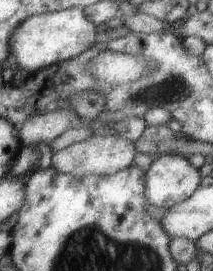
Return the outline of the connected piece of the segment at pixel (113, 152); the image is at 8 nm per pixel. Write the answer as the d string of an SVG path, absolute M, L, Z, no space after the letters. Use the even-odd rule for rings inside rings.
M94 134L91 138L73 143L63 150L52 153L52 167L59 172L77 177L87 175L111 176L111 174L133 165L133 160L137 153L135 143L125 137L121 137L121 135L99 136Z

